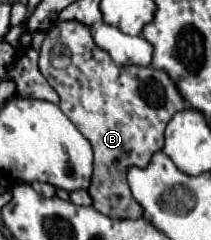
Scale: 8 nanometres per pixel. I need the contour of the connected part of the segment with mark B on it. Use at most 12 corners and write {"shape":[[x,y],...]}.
{"shape":[[78,21],[40,73],[92,143],[94,207],[140,219],[126,173],[186,107],[166,71],[116,67]]}

